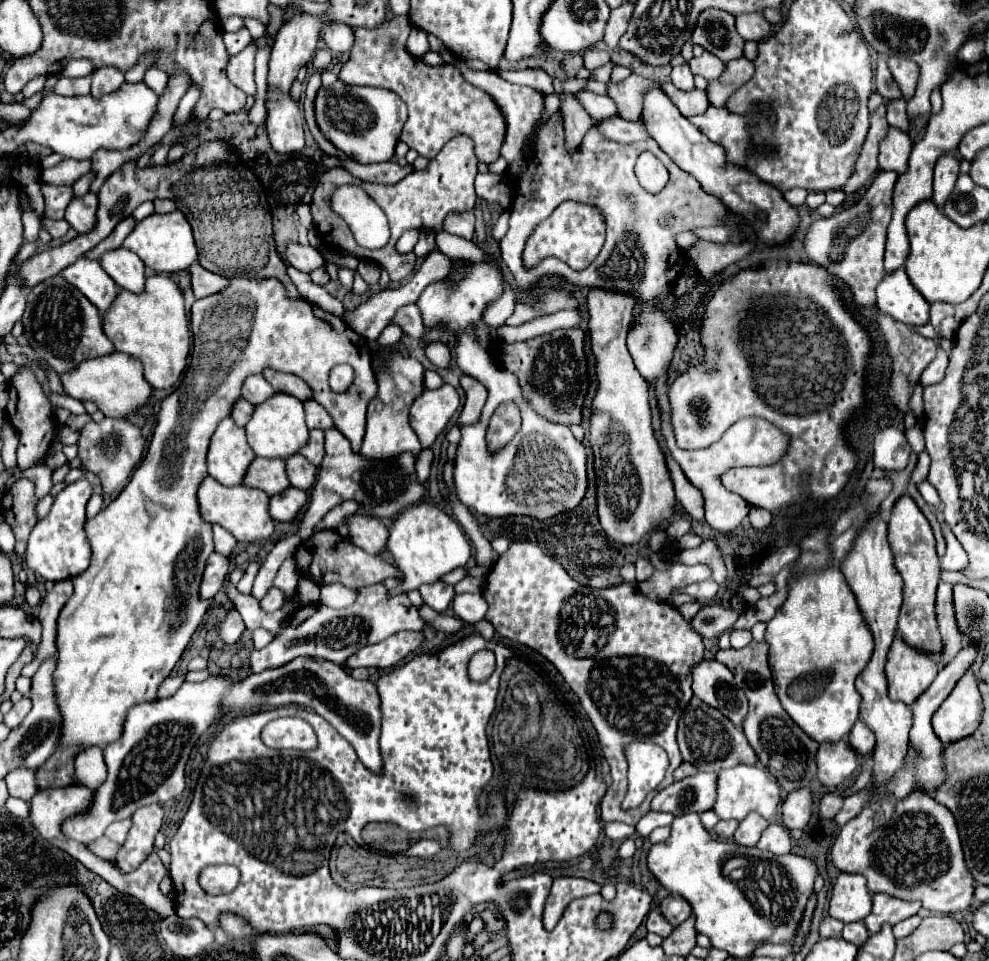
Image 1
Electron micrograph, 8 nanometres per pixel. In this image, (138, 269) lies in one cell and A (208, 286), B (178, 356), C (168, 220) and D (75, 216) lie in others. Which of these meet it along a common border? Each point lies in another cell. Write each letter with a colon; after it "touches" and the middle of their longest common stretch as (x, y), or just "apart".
A: apart
B: touches (133, 291)
C: touches (136, 255)
D: apart

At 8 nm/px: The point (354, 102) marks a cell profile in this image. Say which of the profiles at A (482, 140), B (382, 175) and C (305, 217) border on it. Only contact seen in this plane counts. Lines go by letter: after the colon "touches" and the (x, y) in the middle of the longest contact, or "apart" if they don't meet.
A: touches (386, 89)
B: touches (370, 163)
C: apart

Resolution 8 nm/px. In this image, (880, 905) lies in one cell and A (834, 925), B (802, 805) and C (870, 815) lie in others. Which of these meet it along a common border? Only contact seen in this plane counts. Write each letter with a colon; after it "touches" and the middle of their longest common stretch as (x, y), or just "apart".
A: apart
B: apart
C: touches (898, 898)

